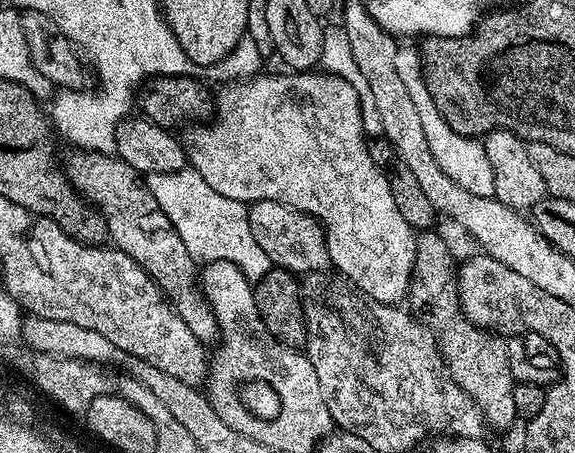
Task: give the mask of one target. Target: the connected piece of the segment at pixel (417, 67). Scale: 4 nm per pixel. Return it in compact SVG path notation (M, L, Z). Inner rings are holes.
M401 45L394 56L394 68L398 68L398 76L402 76L402 84L406 84L406 92L410 92L410 100L414 100L414 108L418 108L422 129L426 132L426 144L430 144L430 152L434 156L434 160L438 160L438 168L442 168L442 172L446 172L446 176L450 176L450 180L454 180L454 184L462 184L462 188L466 188L466 192L474 192L474 196L482 196L483 198L493 197L494 168L490 168L490 160L484 151L484 143L476 138L462 136L458 132L454 132L454 128L450 128L450 124L446 124L442 112L434 104L424 83L424 67L420 65L419 49L412 47L411 50L410 47Z

